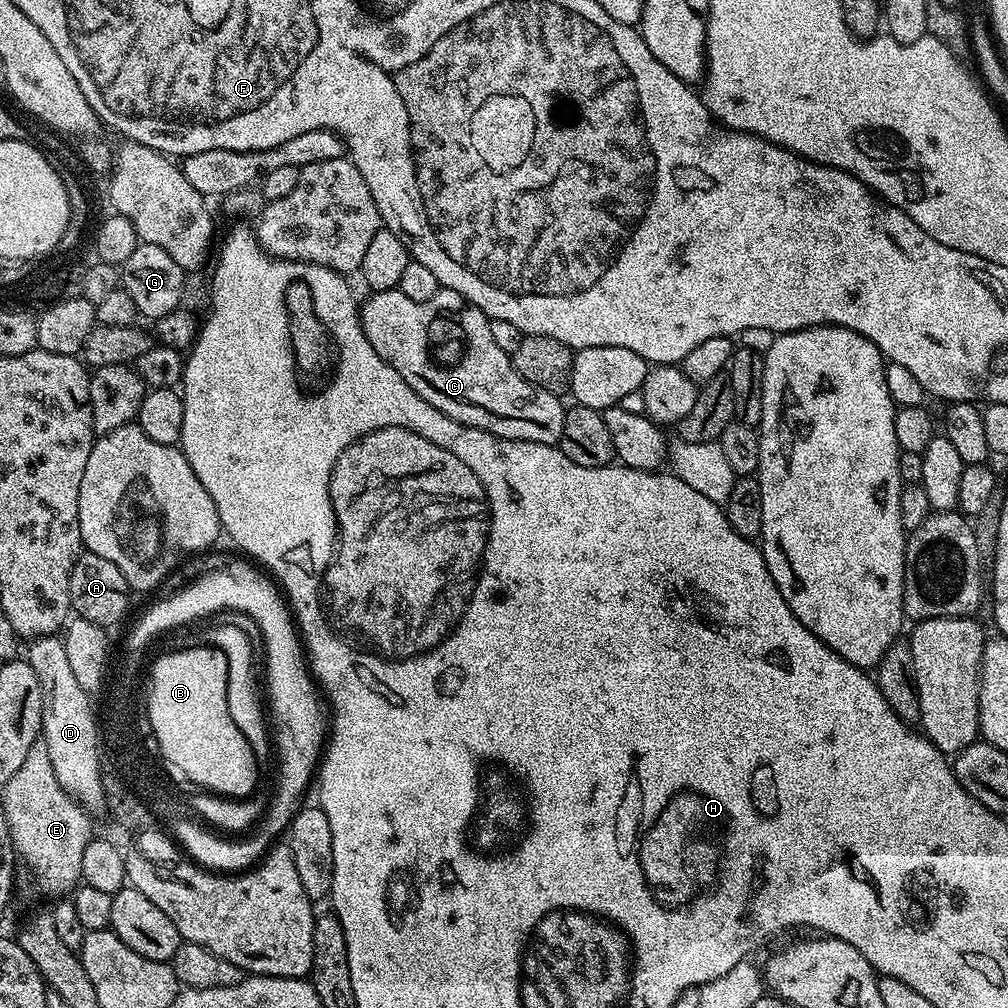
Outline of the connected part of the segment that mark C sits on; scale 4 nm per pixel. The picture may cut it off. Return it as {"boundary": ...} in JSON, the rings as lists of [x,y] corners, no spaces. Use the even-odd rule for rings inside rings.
{"boundary":[[[391,288],[390,290],[382,290],[381,292],[372,292],[369,300],[359,305],[360,309],[360,325],[366,334],[366,338],[370,342],[370,346],[374,346],[374,350],[387,364],[394,366],[394,370],[398,370],[398,374],[406,382],[406,386],[410,386],[410,390],[414,390],[423,400],[430,402],[430,406],[434,406],[444,416],[454,418],[459,424],[465,424],[471,428],[481,428],[495,436],[501,436],[507,440],[525,440],[526,442],[538,442],[539,444],[555,444],[559,445],[562,438],[562,422],[566,411],[566,404],[563,404],[561,397],[554,392],[547,392],[538,386],[534,386],[530,382],[526,382],[526,378],[522,378],[518,374],[518,370],[514,370],[512,358],[498,346],[494,346],[494,338],[490,338],[490,318],[478,306],[474,306],[466,298],[462,298],[462,294],[458,294],[449,288],[441,288],[438,294],[434,294],[434,298],[430,298],[427,302],[410,302],[410,298],[406,298],[406,294],[402,294],[399,288]]]}

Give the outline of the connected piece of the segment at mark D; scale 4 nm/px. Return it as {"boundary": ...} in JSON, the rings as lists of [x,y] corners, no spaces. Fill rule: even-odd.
{"boundary":[[[59,635],[38,636],[29,644],[32,645],[28,648],[26,661],[38,676],[41,686],[42,739],[46,752],[50,754],[50,762],[54,765],[54,778],[58,778],[62,790],[72,793],[77,802],[82,804],[88,782],[98,782],[98,779],[94,780],[92,772],[102,770],[98,712],[90,693],[78,686],[72,667],[69,667],[66,646]]]}

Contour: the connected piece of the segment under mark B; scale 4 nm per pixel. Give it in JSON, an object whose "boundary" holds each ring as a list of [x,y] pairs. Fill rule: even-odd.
{"boundary":[[[189,650],[185,656],[167,656],[162,660],[161,666],[154,673],[154,694],[149,698],[152,732],[157,738],[161,757],[168,764],[172,763],[186,779],[193,780],[200,790],[221,797],[248,798],[256,788],[258,765],[255,751],[251,749],[242,730],[238,730],[234,718],[230,718],[226,654],[219,650],[207,651]]]}

